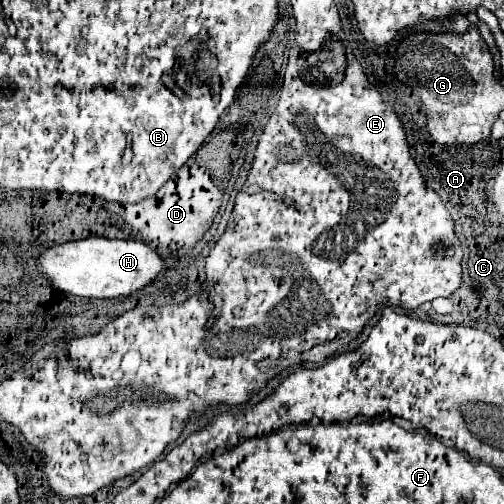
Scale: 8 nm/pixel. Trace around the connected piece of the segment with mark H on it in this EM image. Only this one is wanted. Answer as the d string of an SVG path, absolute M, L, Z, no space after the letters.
M85 238L79 242L65 242L45 250L37 258L39 272L45 274L53 286L63 292L85 298L119 298L143 290L165 274L163 258L143 242L137 240L109 240Z

